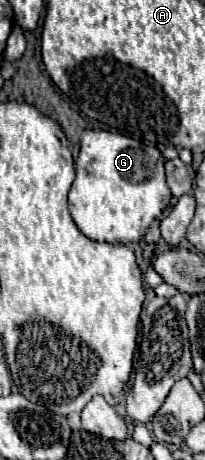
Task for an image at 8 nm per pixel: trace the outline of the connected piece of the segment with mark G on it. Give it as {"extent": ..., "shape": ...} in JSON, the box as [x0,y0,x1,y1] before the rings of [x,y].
{"extent":[69,130,173,244],"shape":[[[85,130],[80,139],[80,151],[75,162],[77,176],[69,192],[69,210],[77,228],[87,238],[97,242],[111,242],[111,244],[141,242],[153,220],[161,216],[163,208],[173,198],[165,182],[165,158],[161,164],[159,156],[161,154],[157,150],[149,146],[145,148],[143,142],[133,140],[117,130]]]}

